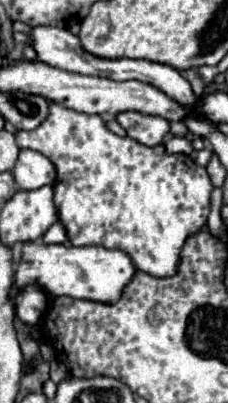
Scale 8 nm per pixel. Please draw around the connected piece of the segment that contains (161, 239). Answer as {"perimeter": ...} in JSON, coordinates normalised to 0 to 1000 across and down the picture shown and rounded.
{"perimeter":[[[219,256],[219,285],[202,295],[202,305],[184,305],[167,320],[149,325],[88,325],[70,335],[79,345],[79,360],[96,370],[149,370],[167,380],[184,380],[193,390],[219,395],[219,404],[246,414],[246,449],[237,449],[237,509],[254,519],[254,538],[263,538],[263,553],[281,558],[289,568],[289,583],[307,593],[316,608],[456,608],[456,613],[518,613],[535,623],[553,623],[596,663],[667,687],[702,687],[702,692],[728,692],[728,687],[763,687],[781,677],[781,658],[798,648],[789,628],[798,628],[798,613],[816,603],[825,588],[860,583],[895,558],[904,558],[904,533],[921,529],[921,479],[930,479],[930,454],[912,444],[912,429],[895,414],[860,409],[842,390],[825,385],[728,385],[719,380],[719,360],[693,360],[693,365],[640,365],[640,360],[614,360],[605,350],[570,345],[570,340],[518,340],[500,335],[465,310],[456,310],[456,295],[439,285],[377,285],[377,280],[342,280],[342,275],[316,275],[316,270],[289,270],[272,261],[246,261],[246,256]]]}

